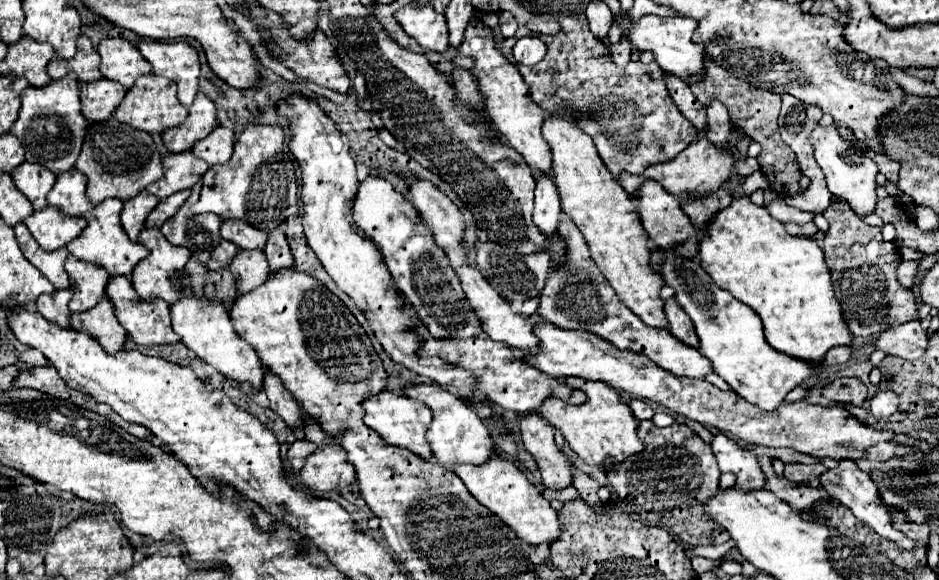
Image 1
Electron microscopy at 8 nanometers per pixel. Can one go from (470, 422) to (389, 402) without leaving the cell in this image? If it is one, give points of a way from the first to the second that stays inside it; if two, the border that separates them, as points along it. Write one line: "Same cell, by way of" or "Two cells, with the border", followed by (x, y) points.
Two cells, with the border (404, 395), (418, 401), (423, 401), (432, 410), (433, 419), (428, 427), (426, 439), (432, 448), (433, 458)

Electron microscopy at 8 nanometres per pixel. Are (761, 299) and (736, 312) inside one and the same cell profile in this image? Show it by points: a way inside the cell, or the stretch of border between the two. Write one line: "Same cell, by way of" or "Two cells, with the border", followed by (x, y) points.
Two cells, with the border (704, 269), (720, 289), (729, 291), (738, 301), (756, 311), (757, 316), (760, 316), (763, 323), (766, 341), (779, 352)

